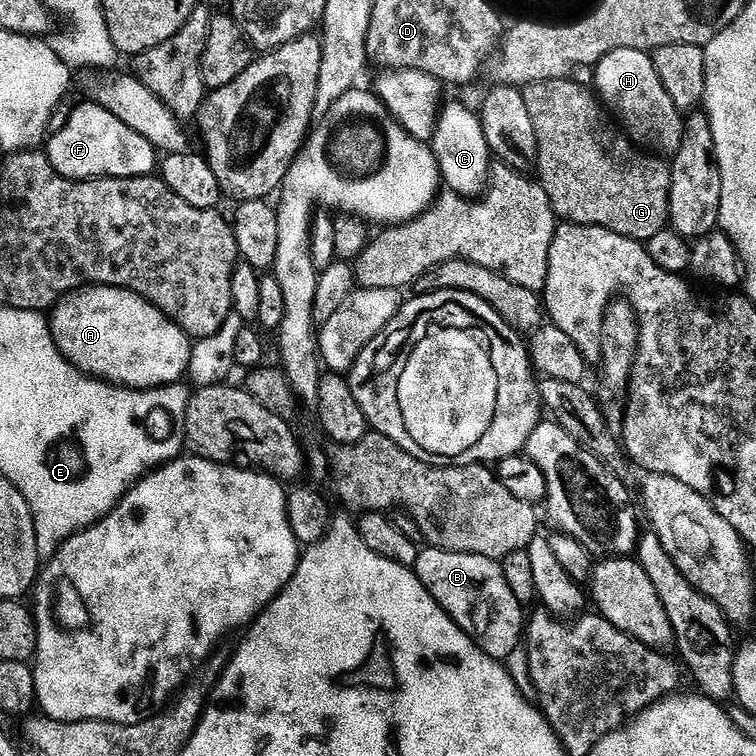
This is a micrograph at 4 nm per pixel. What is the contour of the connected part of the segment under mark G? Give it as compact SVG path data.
M572 78L547 80L529 84L523 89L526 107L534 124L534 133L537 134L535 167L538 170L540 168L539 183L544 185L552 208L561 221L582 226L598 226L631 240L647 242L670 224L668 211L672 169L669 161L647 151L639 152L635 148L637 145L615 123L612 125L608 121L609 113L602 107L601 101L574 81Z

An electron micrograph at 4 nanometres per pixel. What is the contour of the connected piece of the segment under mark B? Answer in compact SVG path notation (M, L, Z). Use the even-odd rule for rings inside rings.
M428 546L421 551L414 571L436 605L483 652L504 662L512 651L521 647L520 636L522 640L526 632L526 608L510 591L501 561Z

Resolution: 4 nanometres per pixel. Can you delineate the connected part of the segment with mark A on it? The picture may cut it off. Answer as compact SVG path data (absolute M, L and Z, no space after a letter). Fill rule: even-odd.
M89 286L64 297L50 312L52 337L72 365L97 380L133 390L163 388L183 381L193 341L153 304L125 288Z

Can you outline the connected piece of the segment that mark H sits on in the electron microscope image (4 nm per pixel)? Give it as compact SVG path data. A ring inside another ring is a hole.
M629 47L611 51L594 65L594 72L596 72L597 88L595 91L599 99L613 113L616 111L620 115L619 123L637 141L645 140L649 144L647 145L649 149L660 154L668 154L664 152L675 154L679 151L680 144L684 141L686 120L681 109L674 106L666 86L662 86L662 78L658 78L655 59L649 53L630 50Z

